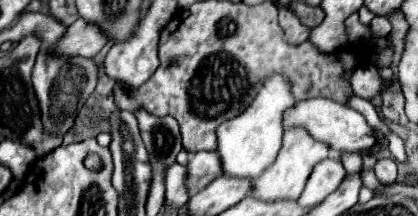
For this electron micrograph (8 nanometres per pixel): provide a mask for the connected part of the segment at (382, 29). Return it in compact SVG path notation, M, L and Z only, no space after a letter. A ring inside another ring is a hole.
M374 17L370 23L370 31L374 37L388 37L392 25L388 21L388 17Z

